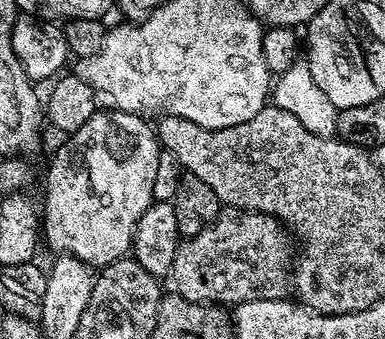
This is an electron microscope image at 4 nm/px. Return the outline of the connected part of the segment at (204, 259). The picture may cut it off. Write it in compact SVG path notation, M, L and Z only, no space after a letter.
M226 207L201 233L178 243L171 281L177 287L174 288L176 295L187 298L193 304L236 306L248 300L283 300L291 292L294 259L294 241L281 221L273 216L264 216L262 212Z

